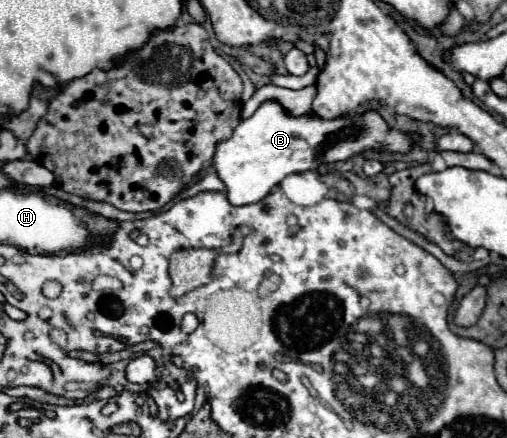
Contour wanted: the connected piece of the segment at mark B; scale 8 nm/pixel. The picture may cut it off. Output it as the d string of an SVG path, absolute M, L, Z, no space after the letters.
M266 100L246 120L240 120L232 138L220 142L214 154L214 168L226 184L226 196L234 206L244 206L264 200L274 186L286 176L308 170L318 170L322 164L346 162L366 150L408 154L422 136L392 128L378 110L358 114L342 114L338 118L322 118L316 112L292 116L276 100Z

